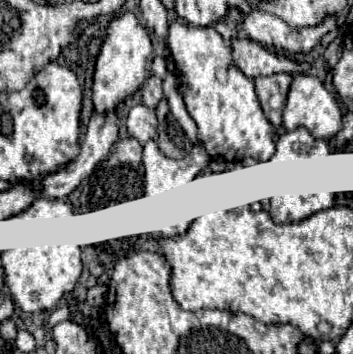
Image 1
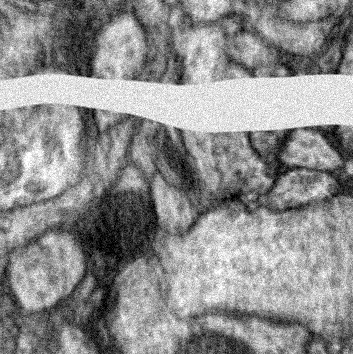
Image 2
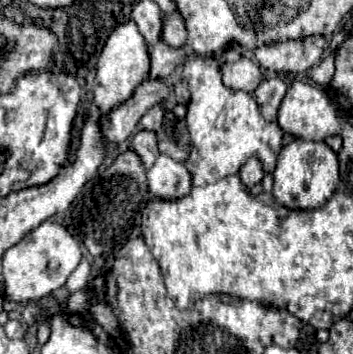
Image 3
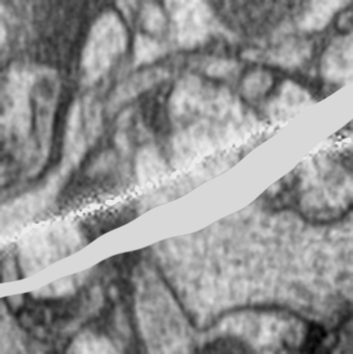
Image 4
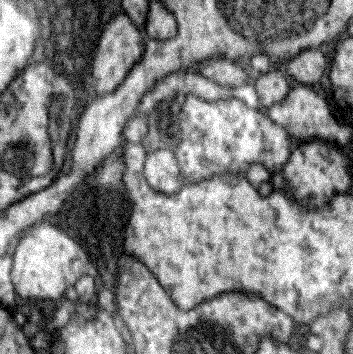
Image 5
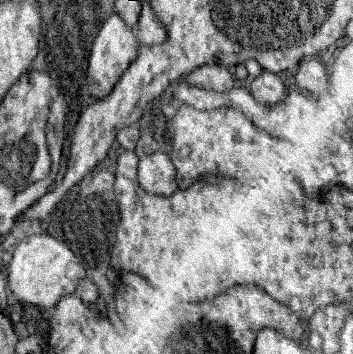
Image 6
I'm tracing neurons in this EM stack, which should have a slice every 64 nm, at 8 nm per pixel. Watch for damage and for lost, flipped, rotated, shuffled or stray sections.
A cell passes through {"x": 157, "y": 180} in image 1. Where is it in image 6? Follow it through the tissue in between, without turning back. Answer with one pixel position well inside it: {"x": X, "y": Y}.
{"x": 157, "y": 175}

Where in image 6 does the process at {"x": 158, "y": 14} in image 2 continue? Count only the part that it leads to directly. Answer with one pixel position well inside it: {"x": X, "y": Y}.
{"x": 128, "y": 6}

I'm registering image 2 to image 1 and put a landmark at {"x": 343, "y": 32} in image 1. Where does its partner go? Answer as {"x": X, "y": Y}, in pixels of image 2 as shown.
{"x": 347, "y": 26}

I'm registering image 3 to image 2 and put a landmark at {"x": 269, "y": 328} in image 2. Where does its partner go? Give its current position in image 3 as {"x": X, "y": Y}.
{"x": 260, "y": 315}

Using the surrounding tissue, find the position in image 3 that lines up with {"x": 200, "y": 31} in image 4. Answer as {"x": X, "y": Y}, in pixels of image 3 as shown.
{"x": 216, "y": 38}

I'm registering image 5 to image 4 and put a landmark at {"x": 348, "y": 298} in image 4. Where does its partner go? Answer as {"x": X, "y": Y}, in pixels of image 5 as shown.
{"x": 336, "y": 295}

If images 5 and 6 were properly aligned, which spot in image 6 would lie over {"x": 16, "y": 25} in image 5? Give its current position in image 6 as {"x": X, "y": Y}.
{"x": 12, "y": 30}

